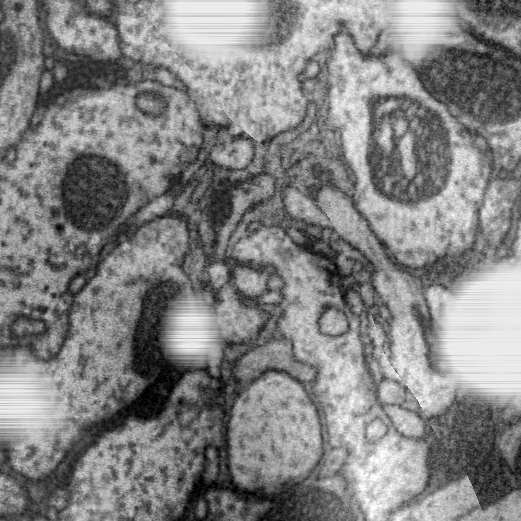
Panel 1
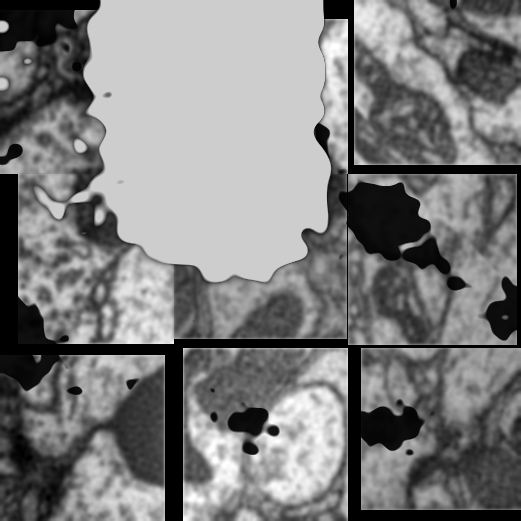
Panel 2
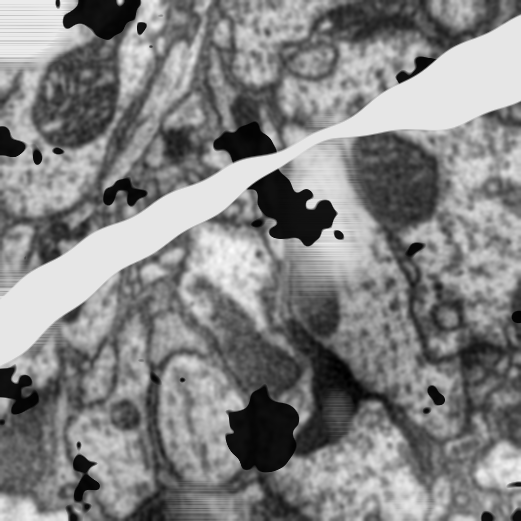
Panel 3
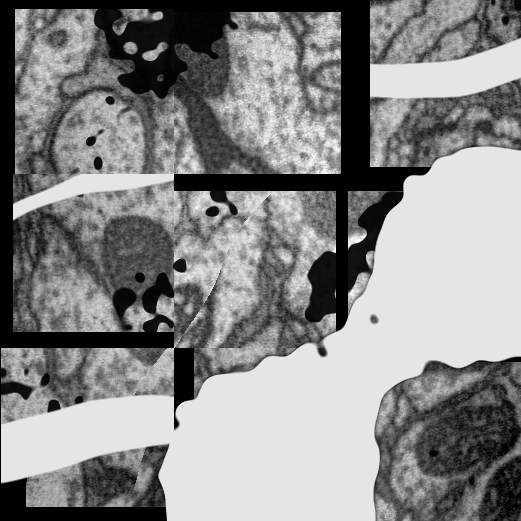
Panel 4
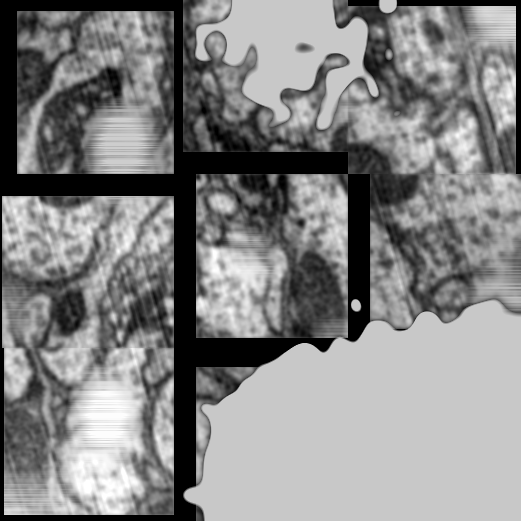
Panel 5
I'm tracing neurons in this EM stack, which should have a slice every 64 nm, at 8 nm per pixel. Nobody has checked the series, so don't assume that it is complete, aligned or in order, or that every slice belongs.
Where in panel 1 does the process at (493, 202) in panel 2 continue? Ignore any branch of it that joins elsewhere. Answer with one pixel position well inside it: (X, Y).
(494, 216)

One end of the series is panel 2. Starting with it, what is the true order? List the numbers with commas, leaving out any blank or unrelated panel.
2, 3, 5, 4, 1

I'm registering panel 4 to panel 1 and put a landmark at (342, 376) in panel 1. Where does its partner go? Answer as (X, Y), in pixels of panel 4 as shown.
(41, 87)

